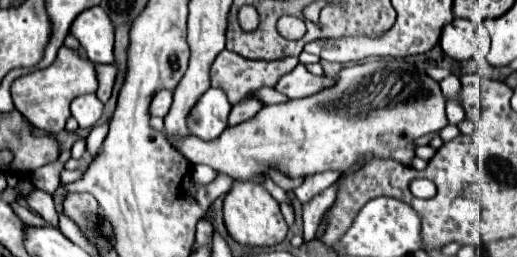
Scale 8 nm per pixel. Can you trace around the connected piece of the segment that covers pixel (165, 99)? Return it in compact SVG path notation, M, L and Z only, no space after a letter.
M160 90L150 104L150 112L152 112L152 116L164 118L168 114L170 106L172 106L172 90Z

